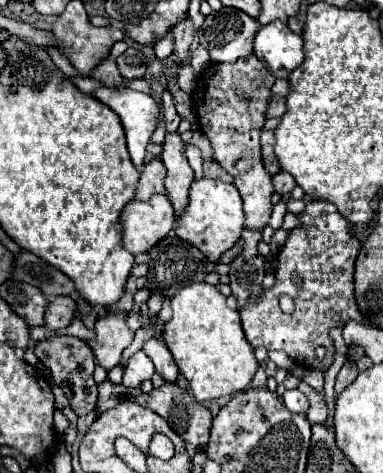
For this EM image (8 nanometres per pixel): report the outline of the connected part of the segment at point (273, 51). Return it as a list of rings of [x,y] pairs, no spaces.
[[[272,21],[270,25],[260,27],[254,37],[254,55],[270,67],[274,77],[286,79],[304,61],[302,37],[292,33],[290,27],[282,21]]]

